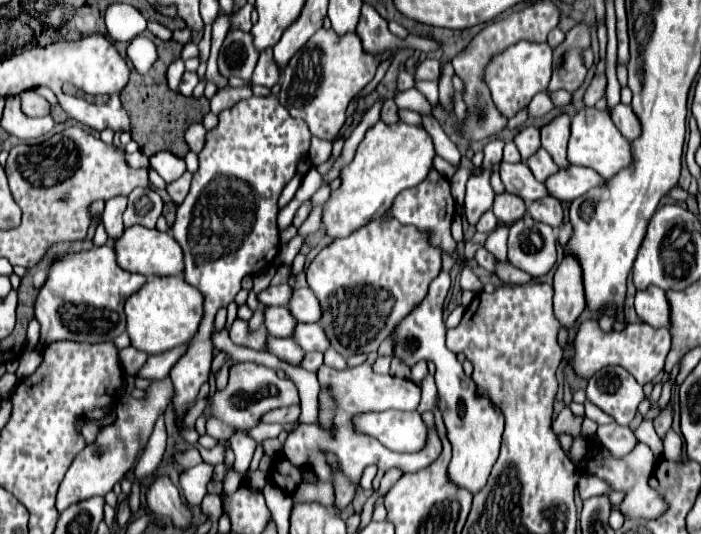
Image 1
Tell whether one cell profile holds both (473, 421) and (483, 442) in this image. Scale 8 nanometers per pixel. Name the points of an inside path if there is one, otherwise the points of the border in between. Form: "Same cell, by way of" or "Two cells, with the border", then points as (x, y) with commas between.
Same cell, by way of (479, 432)

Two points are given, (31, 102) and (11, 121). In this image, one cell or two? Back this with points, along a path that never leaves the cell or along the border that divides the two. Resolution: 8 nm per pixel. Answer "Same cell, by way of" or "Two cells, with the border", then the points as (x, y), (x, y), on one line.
Two cells, with the border (19, 95), (21, 109), (22, 112), (26, 114), (26, 116), (44, 117), (48, 114), (51, 114)

